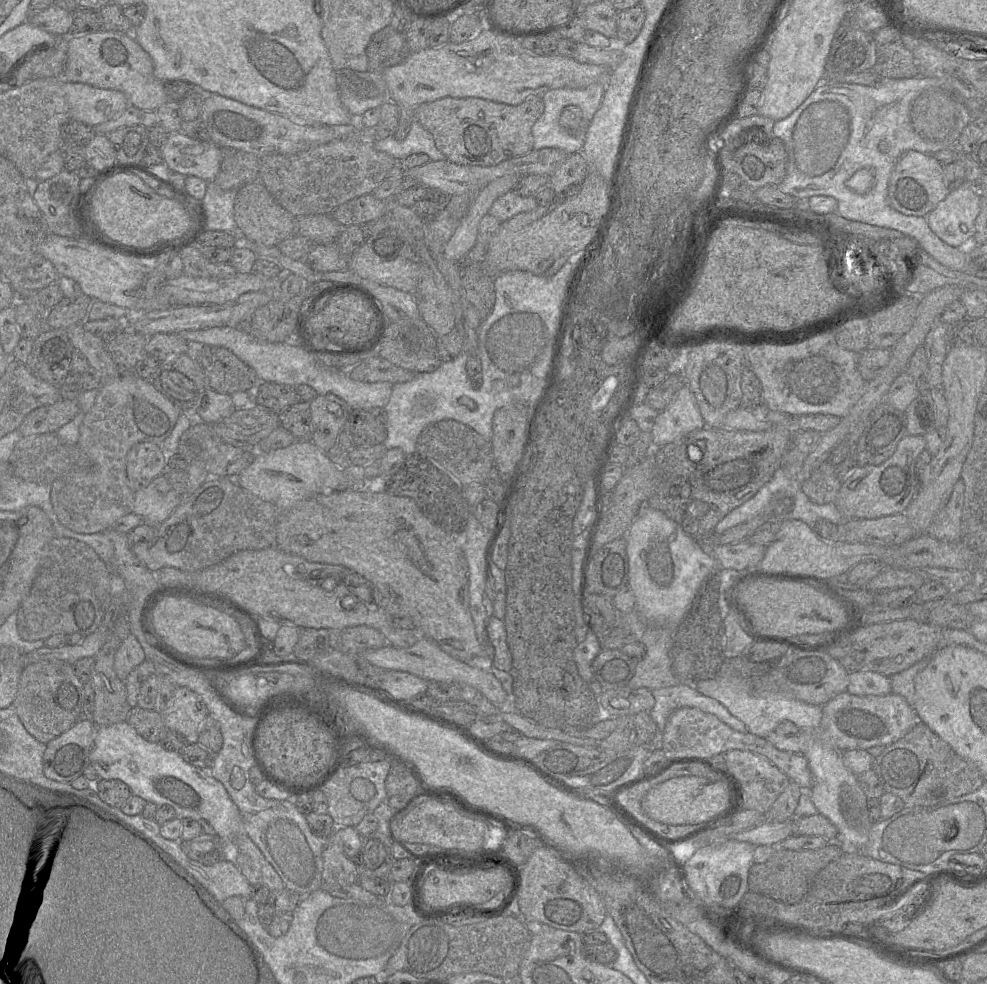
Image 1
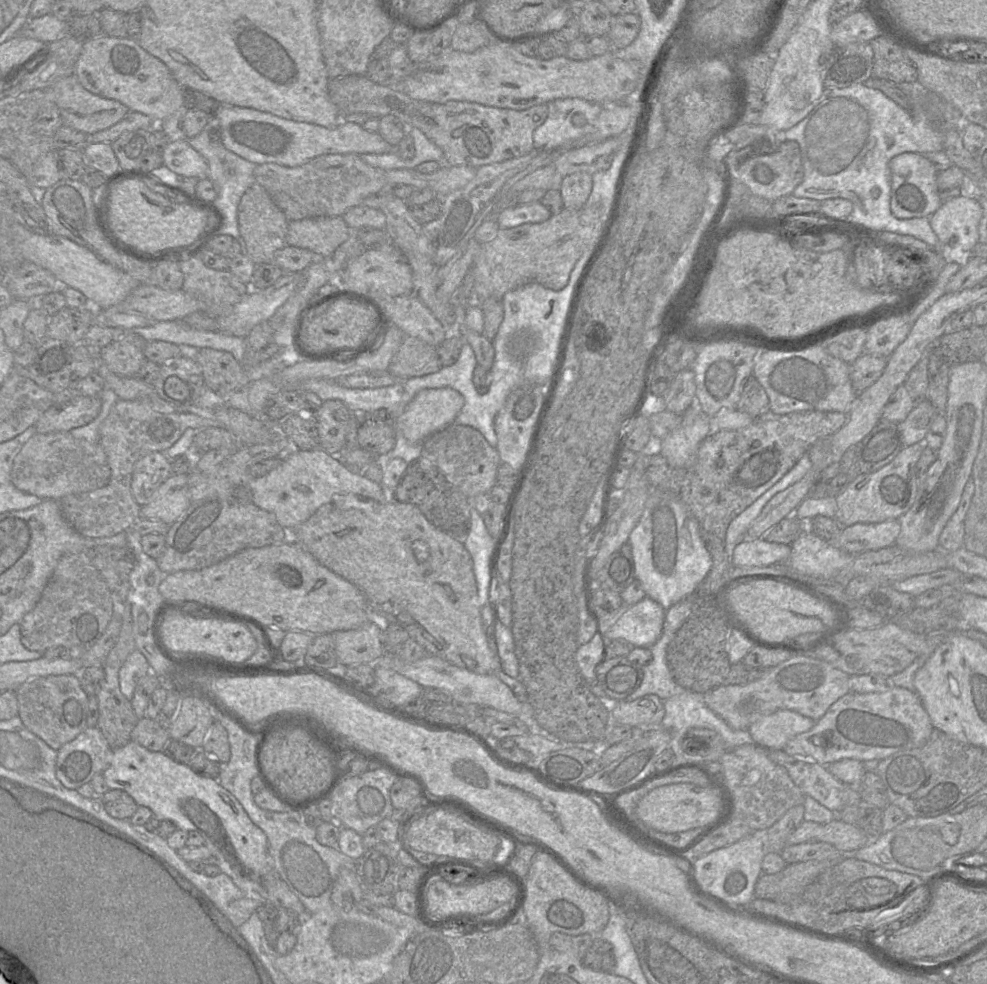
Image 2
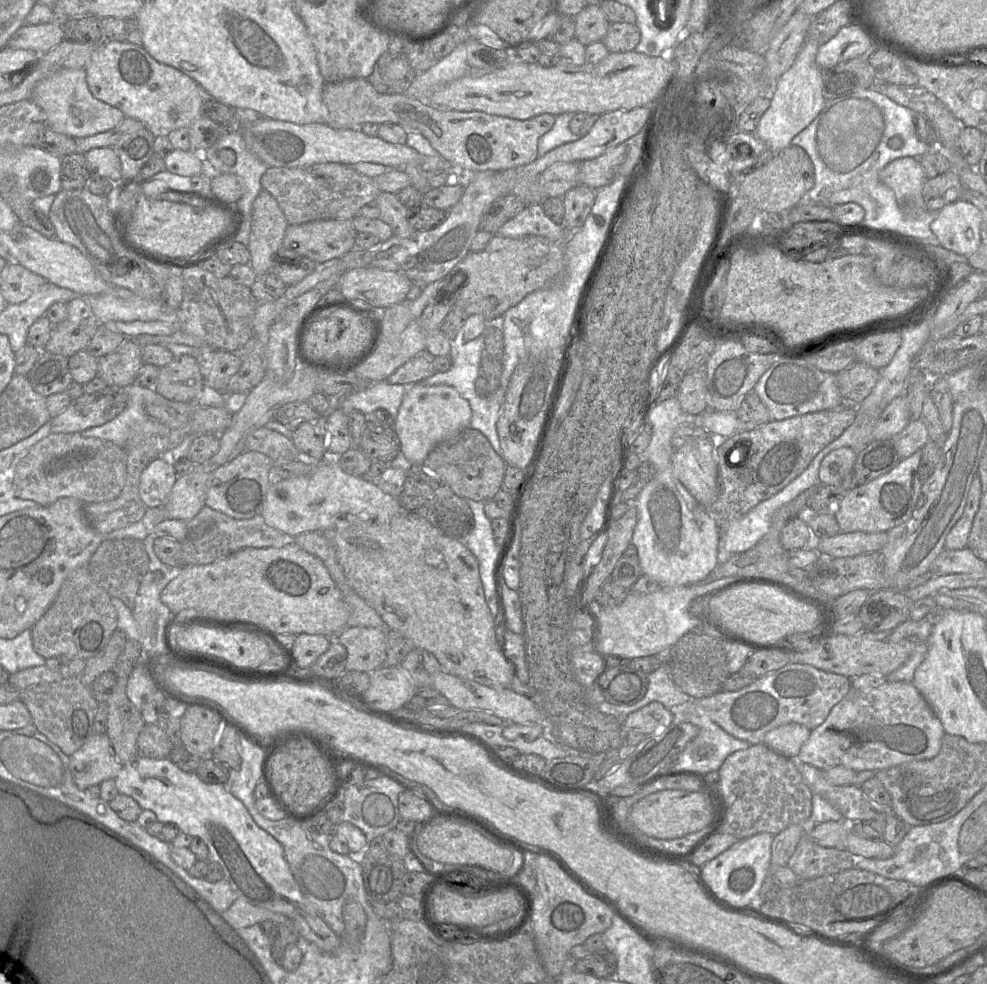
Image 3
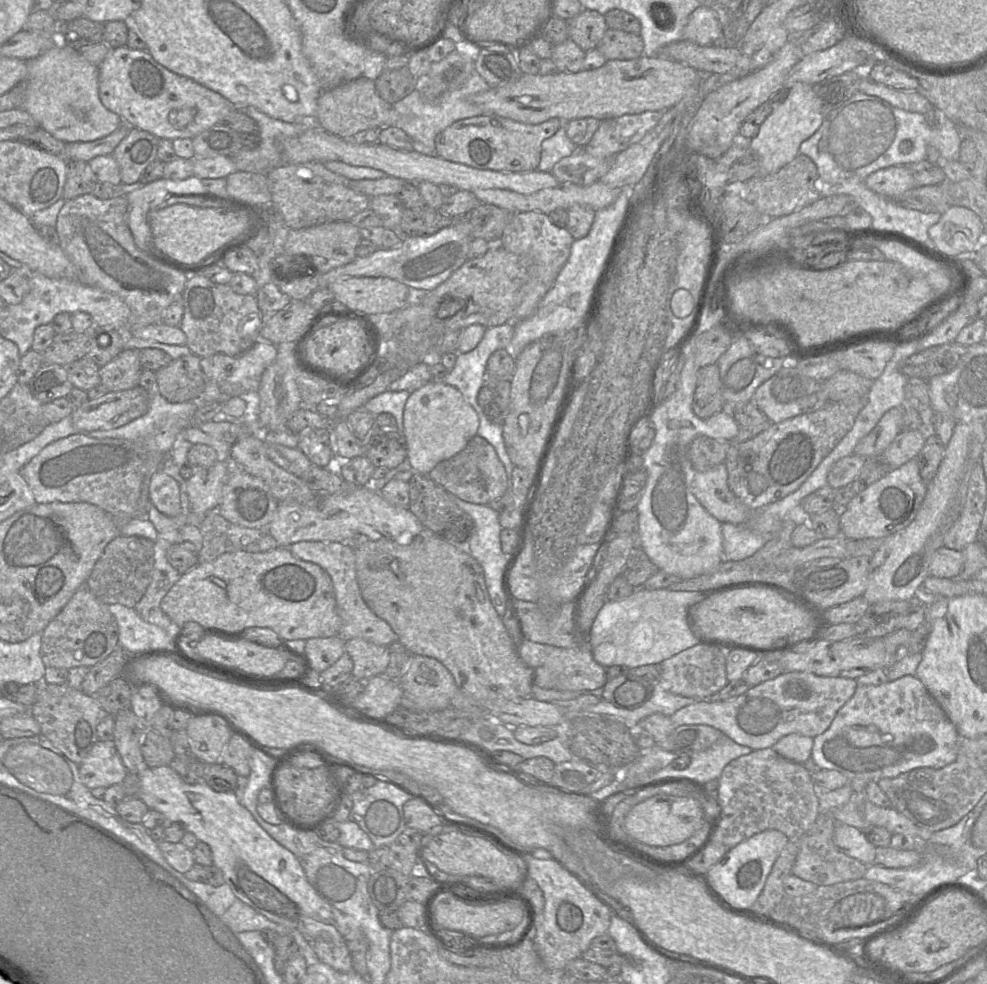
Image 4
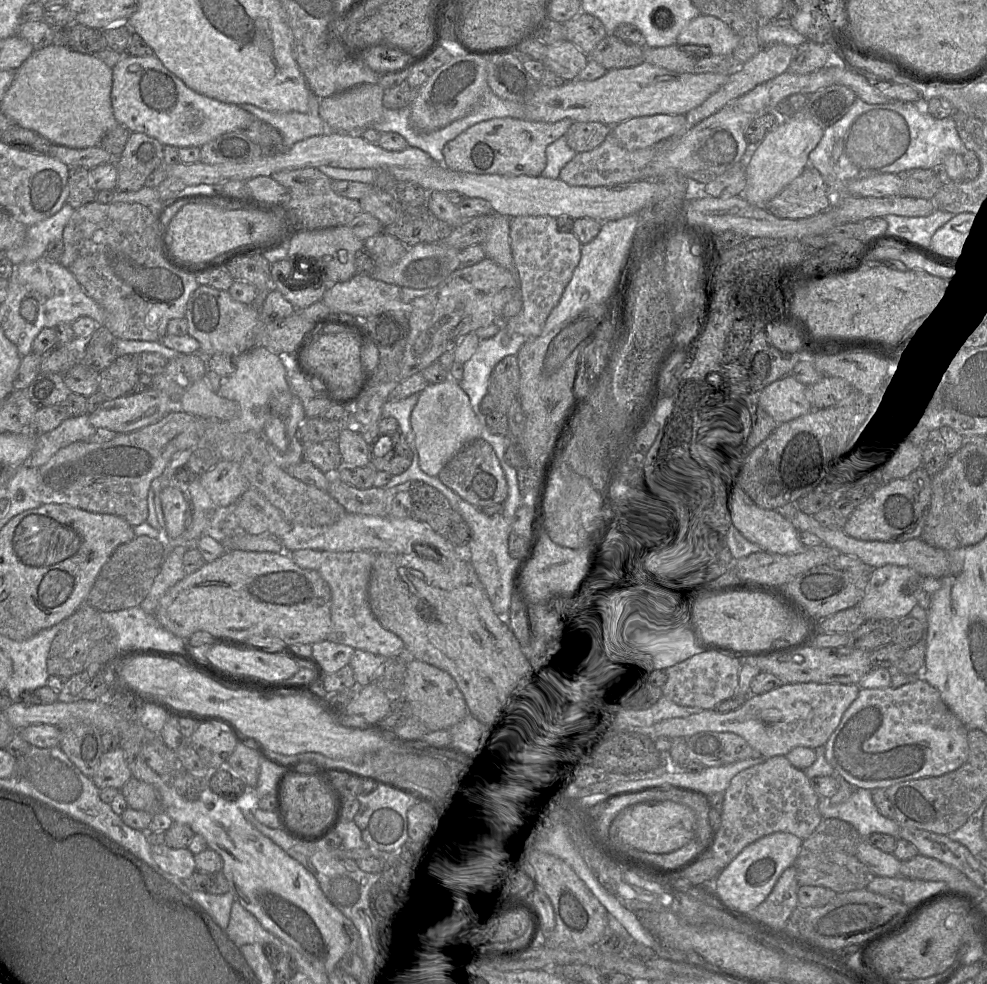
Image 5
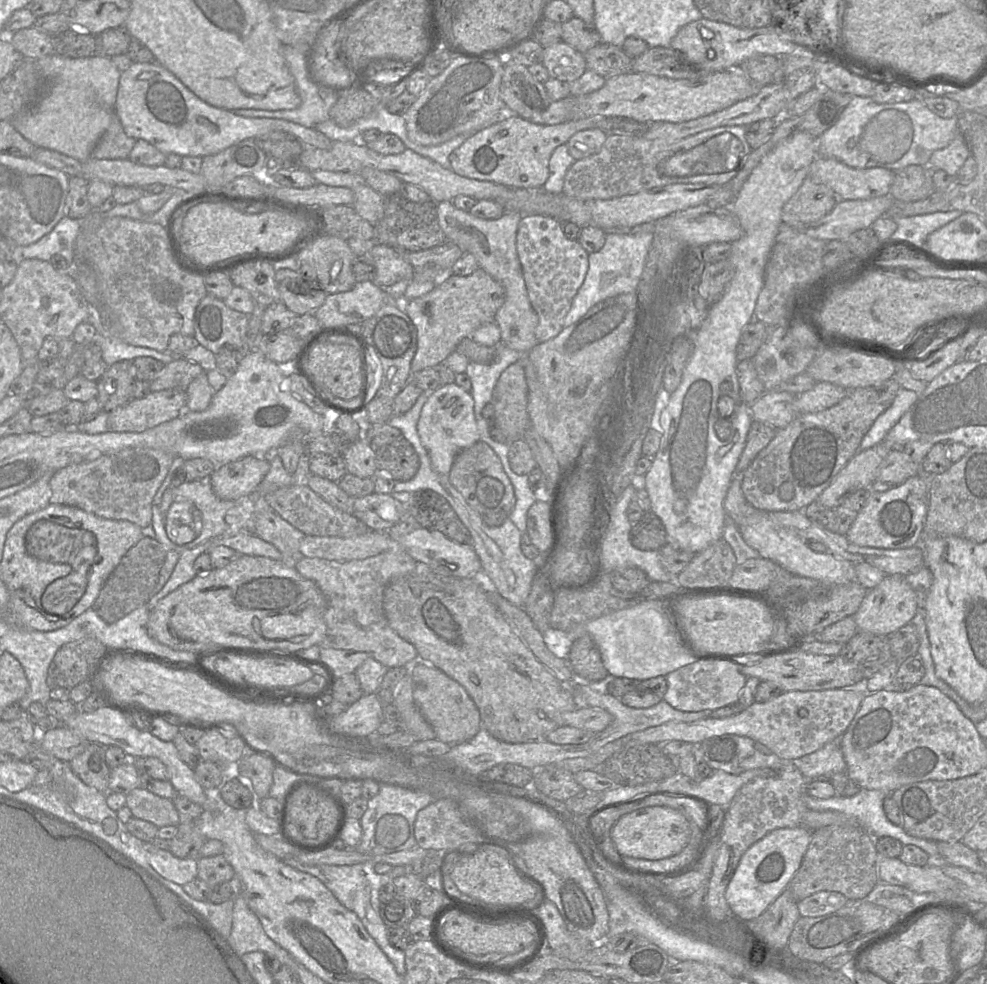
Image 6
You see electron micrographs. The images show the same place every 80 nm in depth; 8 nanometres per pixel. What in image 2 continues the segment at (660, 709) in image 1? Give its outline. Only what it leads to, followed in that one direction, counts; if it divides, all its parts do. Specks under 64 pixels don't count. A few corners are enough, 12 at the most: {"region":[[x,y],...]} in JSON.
{"region":[[686,691],[663,700],[661,727],[671,735],[706,728],[726,751],[751,745],[748,730],[735,730]]}

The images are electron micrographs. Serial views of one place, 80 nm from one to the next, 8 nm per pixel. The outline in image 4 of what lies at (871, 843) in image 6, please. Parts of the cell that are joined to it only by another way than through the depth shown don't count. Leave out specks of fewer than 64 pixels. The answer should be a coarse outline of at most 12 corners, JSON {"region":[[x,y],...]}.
{"region":[[819,814],[797,840],[794,875],[818,886],[858,880],[868,866],[835,845]]}

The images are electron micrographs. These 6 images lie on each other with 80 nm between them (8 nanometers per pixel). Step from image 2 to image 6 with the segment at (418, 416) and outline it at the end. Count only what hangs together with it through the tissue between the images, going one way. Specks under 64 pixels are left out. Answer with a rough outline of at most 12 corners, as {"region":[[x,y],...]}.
{"region":[[456,383],[429,393],[417,432],[433,470],[479,441],[473,397]]}

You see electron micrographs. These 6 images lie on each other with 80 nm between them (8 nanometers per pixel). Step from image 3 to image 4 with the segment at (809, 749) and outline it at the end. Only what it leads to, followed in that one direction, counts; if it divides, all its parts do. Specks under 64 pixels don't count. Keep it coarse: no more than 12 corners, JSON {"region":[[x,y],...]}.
{"region":[[916,676],[858,686],[811,759],[850,782],[955,761]]}

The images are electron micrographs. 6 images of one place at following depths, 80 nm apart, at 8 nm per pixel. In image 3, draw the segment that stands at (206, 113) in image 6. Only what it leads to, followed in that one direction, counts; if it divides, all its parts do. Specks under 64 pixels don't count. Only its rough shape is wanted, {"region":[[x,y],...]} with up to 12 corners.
{"region":[[127,41],[96,44],[96,99],[153,134],[187,129],[212,99]]}

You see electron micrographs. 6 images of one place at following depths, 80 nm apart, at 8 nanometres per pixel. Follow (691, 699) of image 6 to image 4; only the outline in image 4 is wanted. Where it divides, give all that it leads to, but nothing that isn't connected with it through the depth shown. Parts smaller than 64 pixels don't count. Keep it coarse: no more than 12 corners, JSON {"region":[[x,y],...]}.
{"region":[[696,643],[660,663],[663,687],[697,700],[729,682],[726,650]]}

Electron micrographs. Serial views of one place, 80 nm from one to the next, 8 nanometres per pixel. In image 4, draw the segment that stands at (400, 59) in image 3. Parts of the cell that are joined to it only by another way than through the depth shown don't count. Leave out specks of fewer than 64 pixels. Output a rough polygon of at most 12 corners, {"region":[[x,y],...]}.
{"region":[[406,65],[384,70],[374,83],[393,105],[416,89]]}

